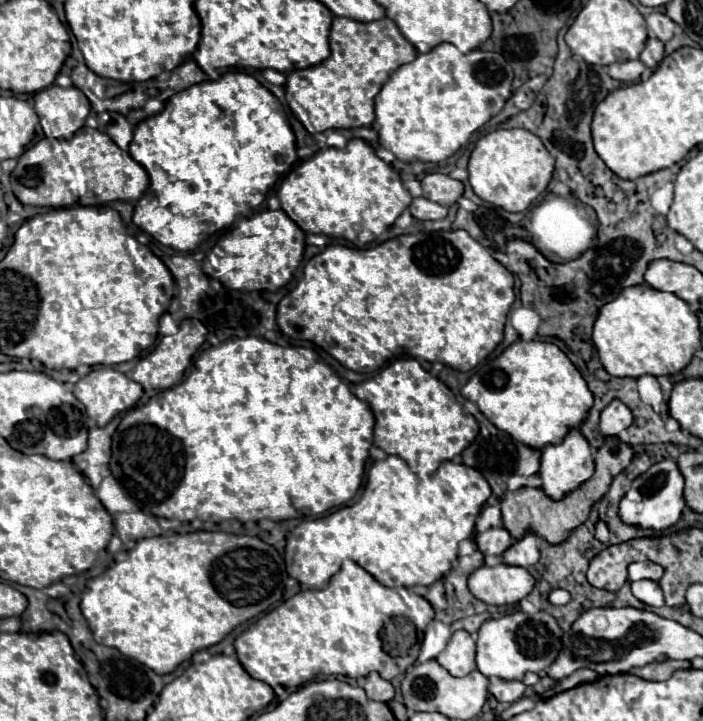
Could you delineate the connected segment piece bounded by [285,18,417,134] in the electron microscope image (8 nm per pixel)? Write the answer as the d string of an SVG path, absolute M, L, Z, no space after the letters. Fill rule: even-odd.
M333 18L331 26L331 56L317 66L293 70L287 74L285 98L297 120L307 132L317 134L339 128L371 126L375 120L373 98L393 70L415 60L417 50L401 36L399 28L389 18L375 22L357 22L349 18Z

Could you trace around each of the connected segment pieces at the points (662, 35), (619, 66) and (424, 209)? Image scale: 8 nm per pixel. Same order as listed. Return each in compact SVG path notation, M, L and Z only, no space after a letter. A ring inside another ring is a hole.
M653 12L653 14L649 14L645 20L647 20L647 28L649 28L649 32L651 32L653 36L657 36L657 38L663 40L663 42L671 40L673 30L675 30L675 22L673 22L667 14Z
M627 60L627 62L615 62L607 68L609 76L621 82L635 82L645 72L645 64L641 60Z
M413 198L411 206L409 206L409 212L417 220L439 220L439 218L447 216L447 208L445 206L441 206L437 202L431 202L427 198Z

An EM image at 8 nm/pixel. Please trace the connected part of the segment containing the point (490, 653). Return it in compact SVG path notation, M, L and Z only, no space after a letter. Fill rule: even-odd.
M545 610L537 614L513 612L501 618L491 618L483 622L477 632L477 670L487 678L497 676L501 680L523 680L525 672L537 674L541 670L549 670L549 664L553 664L553 660L557 660L557 652L561 652L561 636L563 630L559 628L559 622Z

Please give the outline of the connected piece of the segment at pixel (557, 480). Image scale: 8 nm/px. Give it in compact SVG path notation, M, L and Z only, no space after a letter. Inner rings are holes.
M571 428L561 444L557 444L557 446L549 444L549 446L543 448L541 470L539 470L541 480L543 480L541 488L553 500L559 500L567 492L581 486L585 480L589 480L593 476L593 472L595 472L595 462L593 462L593 456L591 456L591 448L589 448L589 442L587 442L587 438L583 436L583 432L579 428Z

